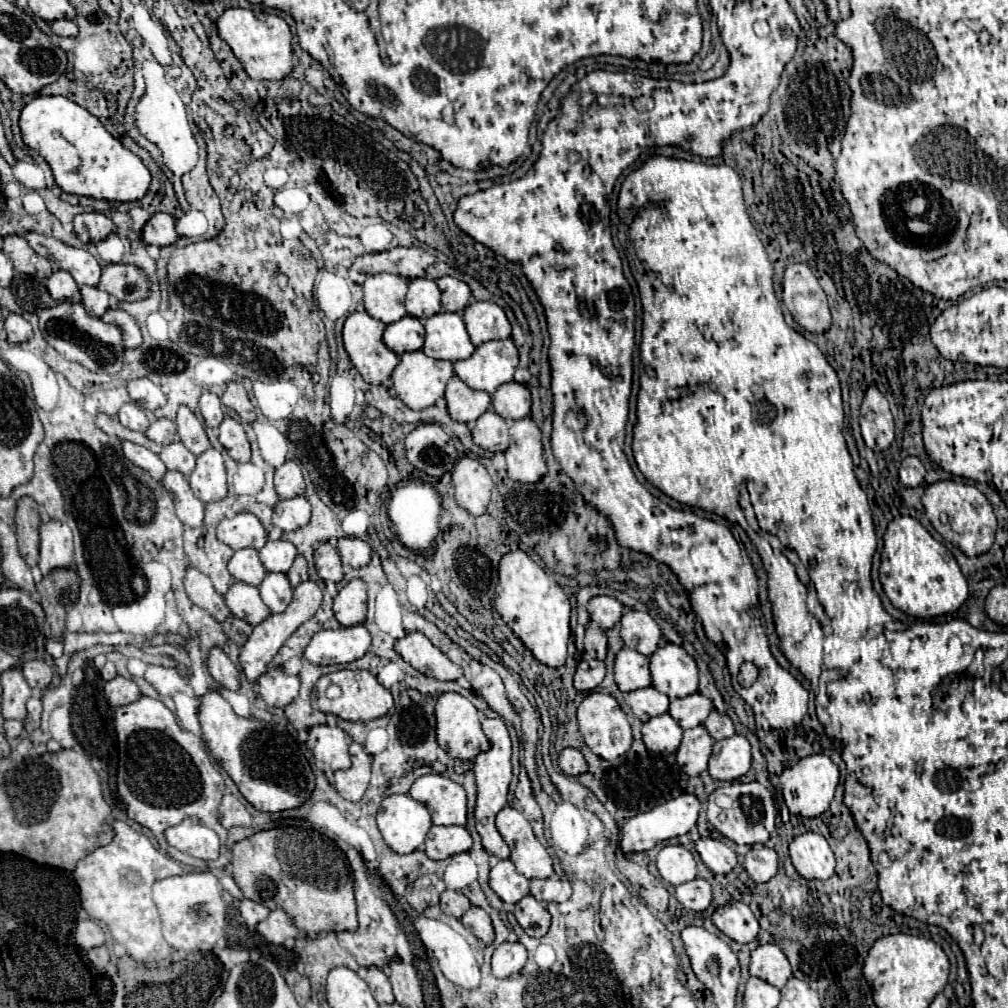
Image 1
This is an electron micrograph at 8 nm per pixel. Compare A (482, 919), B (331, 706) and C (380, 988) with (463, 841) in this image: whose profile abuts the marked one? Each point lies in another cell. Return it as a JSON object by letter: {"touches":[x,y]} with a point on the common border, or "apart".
{"A":"apart","B":"apart","C":"apart"}

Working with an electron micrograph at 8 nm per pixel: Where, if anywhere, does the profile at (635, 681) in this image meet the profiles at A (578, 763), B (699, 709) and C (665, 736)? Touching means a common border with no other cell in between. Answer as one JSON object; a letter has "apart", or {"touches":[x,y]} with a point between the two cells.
{"A":"apart","B":"apart","C":"apart"}

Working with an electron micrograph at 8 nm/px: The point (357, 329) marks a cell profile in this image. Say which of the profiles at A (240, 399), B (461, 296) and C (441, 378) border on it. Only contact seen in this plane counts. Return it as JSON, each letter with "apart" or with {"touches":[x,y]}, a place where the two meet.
{"A":"apart","B":"apart","C":{"touches":[394,368]}}

